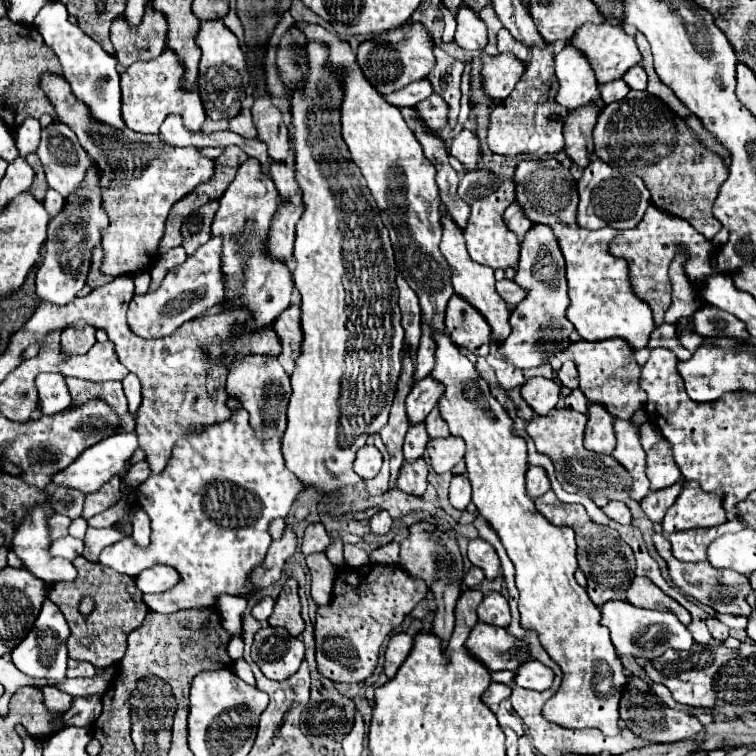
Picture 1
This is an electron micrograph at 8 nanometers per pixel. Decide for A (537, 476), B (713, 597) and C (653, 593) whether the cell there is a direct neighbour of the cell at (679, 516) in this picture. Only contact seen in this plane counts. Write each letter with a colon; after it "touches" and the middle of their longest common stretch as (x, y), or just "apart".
A: apart
B: touches (662, 533)
C: apart

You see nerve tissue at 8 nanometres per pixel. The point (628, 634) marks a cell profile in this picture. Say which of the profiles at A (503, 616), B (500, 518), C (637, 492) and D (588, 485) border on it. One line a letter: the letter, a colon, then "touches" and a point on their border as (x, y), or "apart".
A: apart
B: touches (609, 633)
C: apart
D: apart

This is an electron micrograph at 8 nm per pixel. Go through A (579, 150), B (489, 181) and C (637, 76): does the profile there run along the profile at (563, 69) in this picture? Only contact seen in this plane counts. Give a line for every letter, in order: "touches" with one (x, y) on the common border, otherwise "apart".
A: touches (586, 103)
B: apart
C: apart

